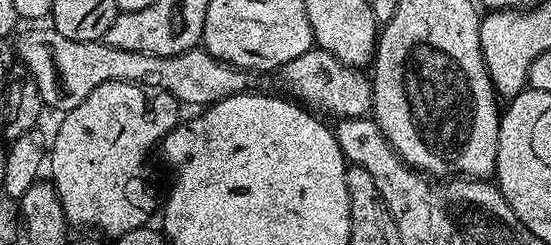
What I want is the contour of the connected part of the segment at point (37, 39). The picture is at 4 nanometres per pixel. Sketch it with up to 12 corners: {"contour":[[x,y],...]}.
{"contour":[[51,26],[16,52],[56,114],[111,80],[211,106],[257,73],[200,46],[151,56]]}

